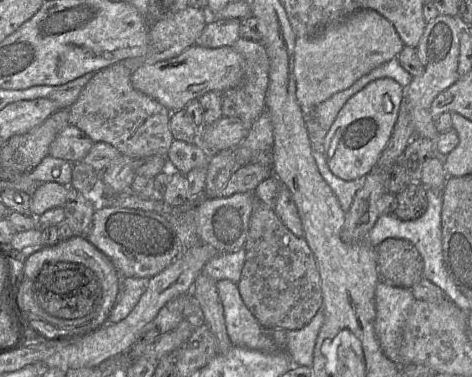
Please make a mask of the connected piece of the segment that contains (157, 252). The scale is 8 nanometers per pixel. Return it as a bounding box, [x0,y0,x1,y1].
[87,207,186,278]

